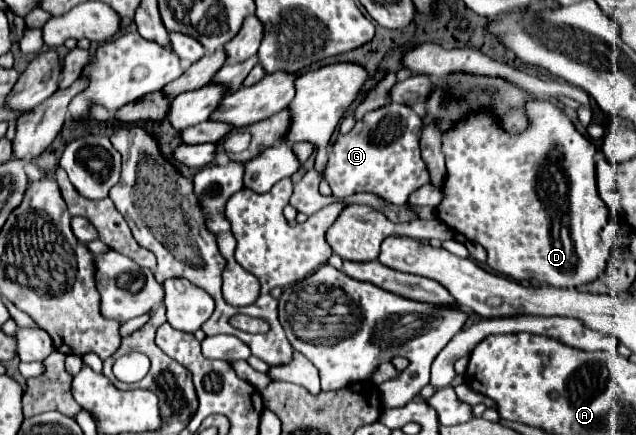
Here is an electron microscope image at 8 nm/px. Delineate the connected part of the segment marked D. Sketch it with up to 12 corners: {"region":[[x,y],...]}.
{"region":[[547,99],[443,135],[453,231],[571,289],[609,255],[595,147]]}

